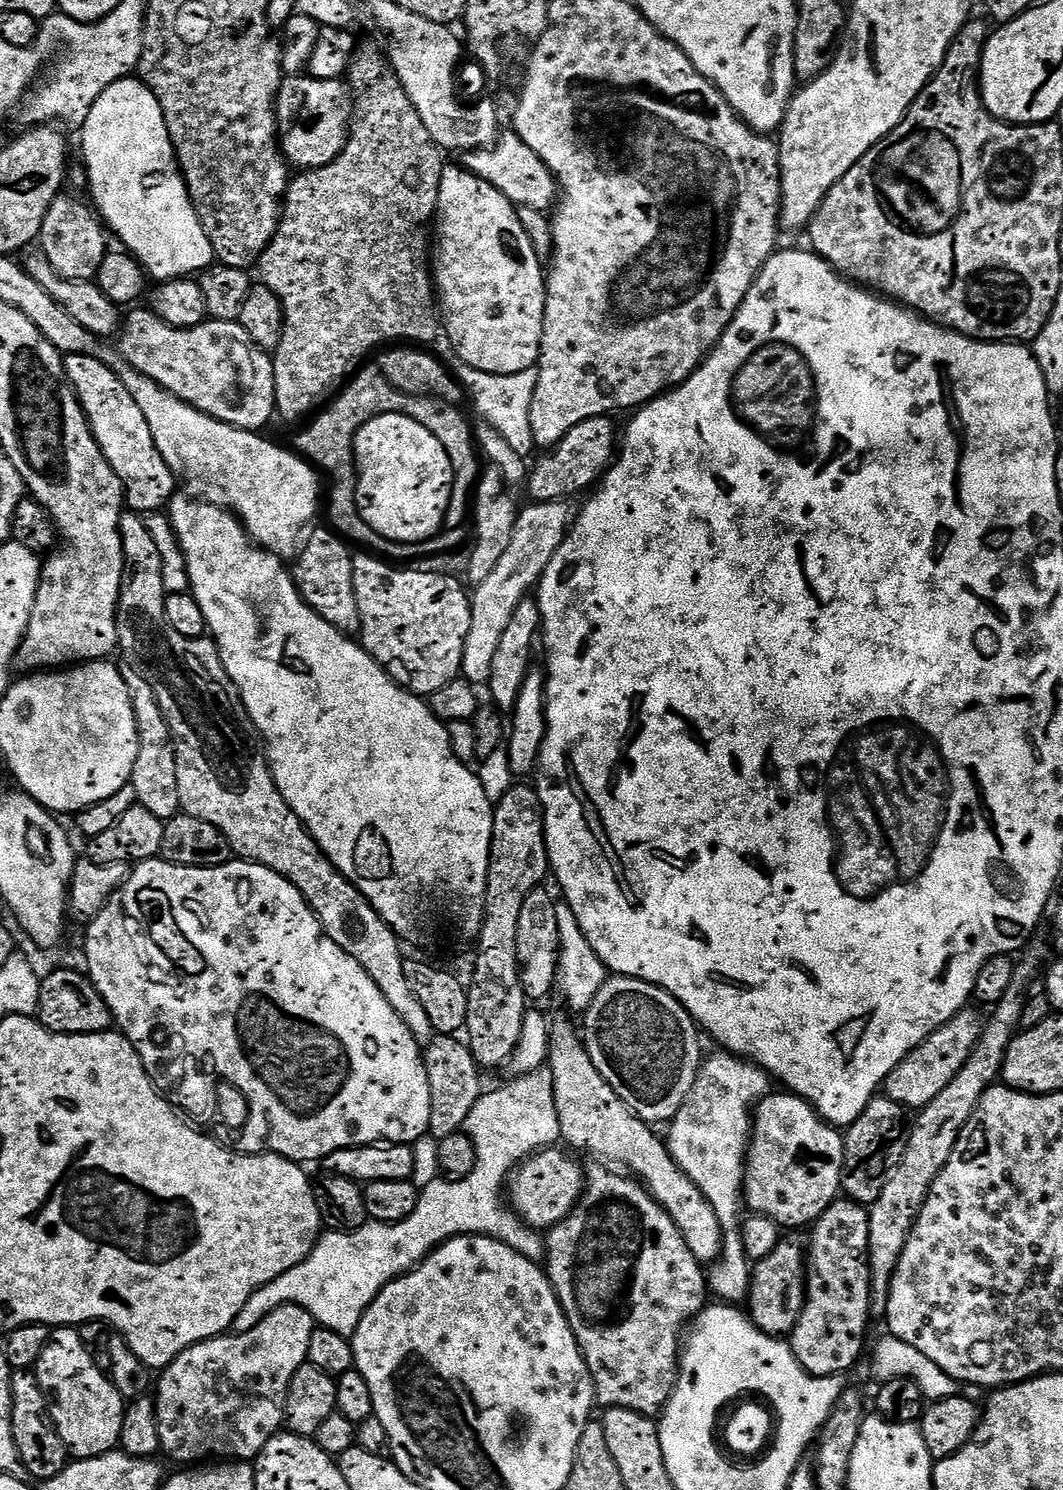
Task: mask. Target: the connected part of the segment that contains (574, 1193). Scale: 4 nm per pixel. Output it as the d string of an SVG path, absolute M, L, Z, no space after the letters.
M558 1148L541 1149L519 1165L508 1183L512 1210L534 1230L547 1231L573 1211L584 1191L583 1169Z

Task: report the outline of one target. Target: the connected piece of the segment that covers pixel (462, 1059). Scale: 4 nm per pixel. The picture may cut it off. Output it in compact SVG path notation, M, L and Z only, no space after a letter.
M436 1034L425 1047L423 1057L427 1068L427 1080L430 1082L431 1110L429 1135L435 1141L444 1140L459 1131L468 1120L470 1110L474 1108L484 1093L481 1069L473 1057L471 1047L460 1042L452 1034Z

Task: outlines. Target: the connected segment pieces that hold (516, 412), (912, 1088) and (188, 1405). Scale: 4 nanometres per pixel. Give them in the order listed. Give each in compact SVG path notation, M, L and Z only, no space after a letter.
M460 364L458 368L458 379L464 385L470 400L476 403L477 410L484 415L481 416L483 421L494 426L494 430L498 430L498 434L506 438L506 443L514 449L514 454L525 458L531 457L531 452L538 448L532 433L532 403L539 373L539 367L527 368L509 376L495 376L474 370L469 364Z
M965 1006L957 1016L950 1018L950 1022L943 1024L913 1052L906 1054L906 1058L902 1058L902 1062L898 1062L898 1066L894 1066L894 1070L890 1070L885 1078L882 1085L883 1095L909 1110L919 1110L934 1102L934 1098L938 1098L938 1094L942 1094L942 1090L946 1090L946 1086L954 1082L954 1074L958 1074L958 1070L966 1066L974 1046L984 1033L985 1017L980 1017L975 1010L977 1011L975 1007Z
M284 1304L281 1308L275 1308L272 1313L262 1322L258 1322L258 1326L254 1326L245 1332L235 1334L225 1334L216 1336L213 1340L204 1340L201 1344L190 1346L186 1350L182 1350L182 1354L178 1354L178 1358L174 1358L174 1362L170 1362L167 1368L159 1373L160 1385L154 1391L154 1399L156 1401L156 1417L158 1418L158 1438L160 1439L160 1452L168 1455L170 1459L177 1460L180 1466L200 1466L205 1462L252 1462L259 1456L262 1449L266 1446L266 1442L270 1442L285 1427L284 1423L284 1407L286 1406L286 1398L290 1390L290 1382L294 1378L294 1374L306 1363L308 1358L308 1347L310 1346L310 1338L314 1321L309 1312L304 1308L300 1308L297 1304Z

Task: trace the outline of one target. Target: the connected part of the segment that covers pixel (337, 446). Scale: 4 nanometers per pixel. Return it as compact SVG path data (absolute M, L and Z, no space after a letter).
M361 367L345 383L335 399L315 417L317 420L305 432L300 432L296 436L295 451L311 461L317 469L323 470L325 468L329 478L336 484L355 485L358 475L356 467L356 435L358 430L362 430L362 426L366 426L366 422L370 422L375 416L381 416L386 411L386 404L384 404L385 385L377 379L374 372L374 377L372 377L371 370L363 368Z

